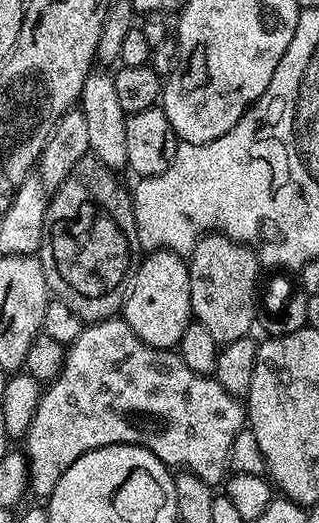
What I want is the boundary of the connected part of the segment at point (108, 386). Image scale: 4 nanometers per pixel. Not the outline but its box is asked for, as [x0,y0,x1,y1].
[23,316,246,499]

